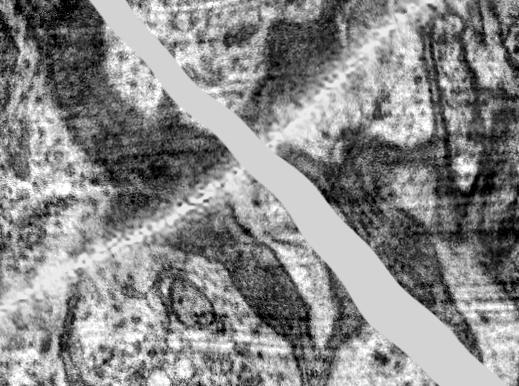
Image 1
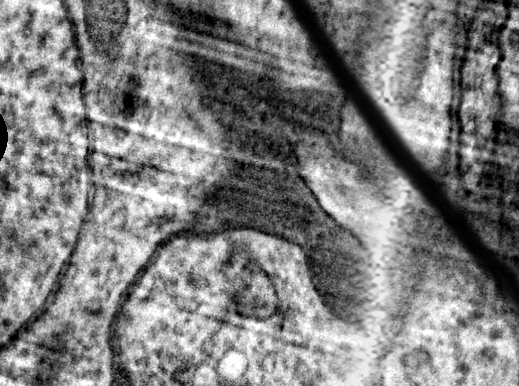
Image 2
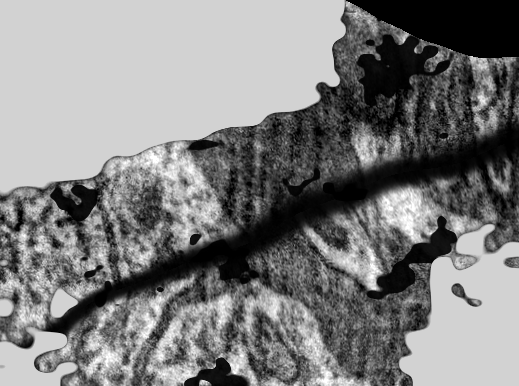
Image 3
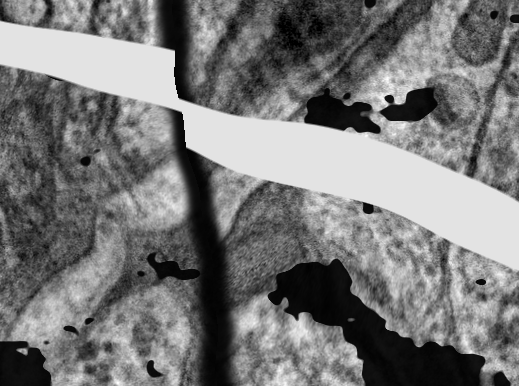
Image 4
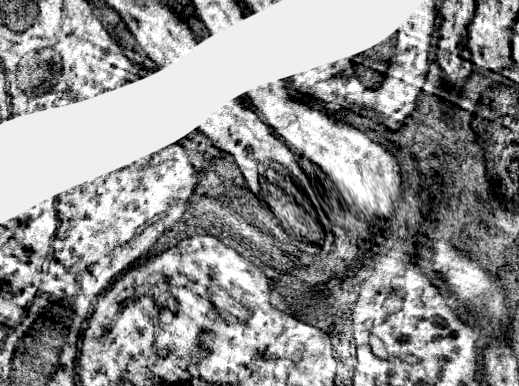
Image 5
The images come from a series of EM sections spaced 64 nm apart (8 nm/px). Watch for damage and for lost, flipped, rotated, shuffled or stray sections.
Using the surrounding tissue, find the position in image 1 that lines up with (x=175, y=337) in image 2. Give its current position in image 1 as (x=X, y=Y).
(x=124, y=346)

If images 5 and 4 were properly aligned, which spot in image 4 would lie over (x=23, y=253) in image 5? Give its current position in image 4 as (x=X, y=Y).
(x=474, y=294)

